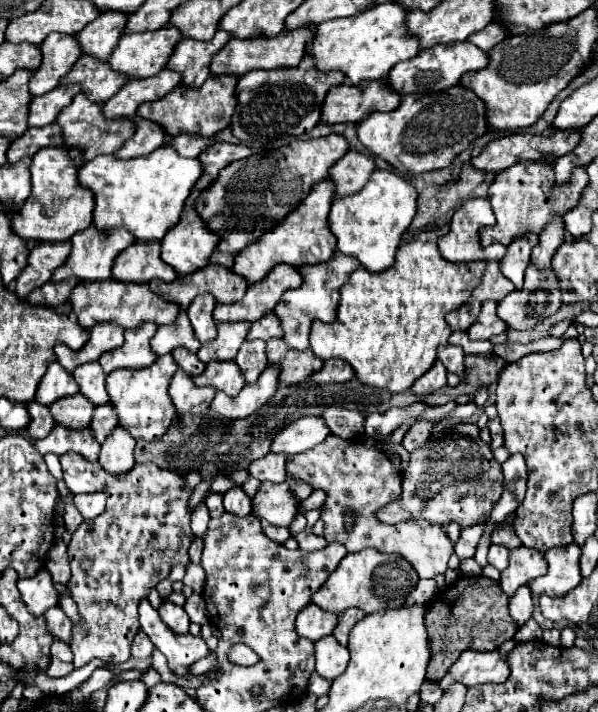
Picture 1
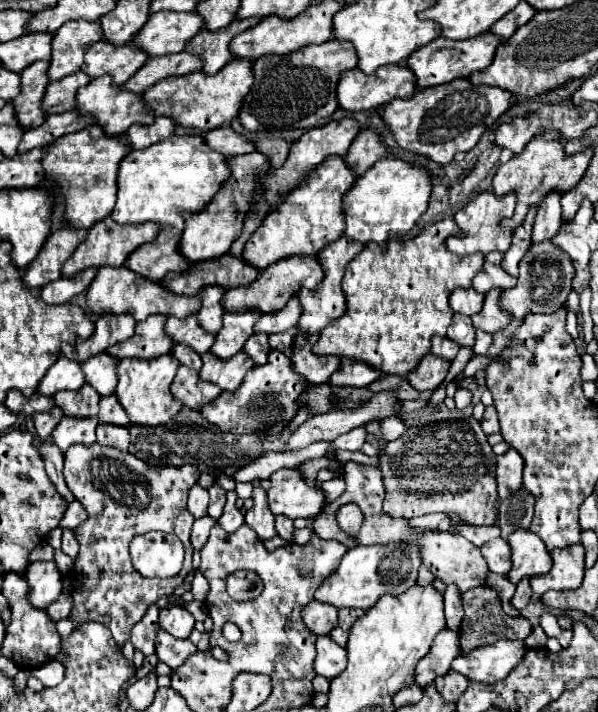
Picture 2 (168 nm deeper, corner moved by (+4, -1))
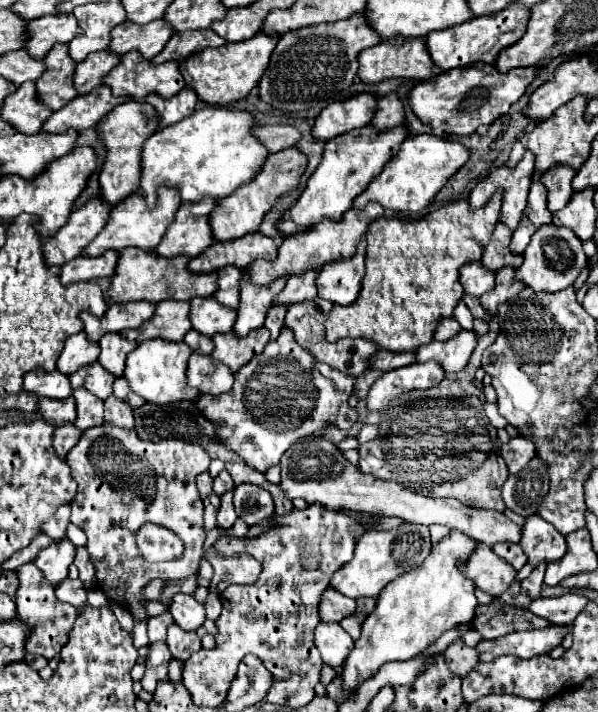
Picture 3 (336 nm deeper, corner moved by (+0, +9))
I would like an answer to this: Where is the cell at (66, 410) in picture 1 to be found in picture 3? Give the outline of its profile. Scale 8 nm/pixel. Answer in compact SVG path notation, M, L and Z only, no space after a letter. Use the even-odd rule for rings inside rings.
M98 361L94 365L86 365L86 369L78 369L78 373L70 375L70 383L74 389L86 387L90 393L94 393L100 399L106 399L112 395L112 385L116 377L112 373L106 373Z

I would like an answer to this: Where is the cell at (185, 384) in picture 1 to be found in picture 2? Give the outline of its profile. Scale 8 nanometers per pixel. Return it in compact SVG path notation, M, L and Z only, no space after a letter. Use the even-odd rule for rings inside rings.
M182 365L178 367L178 373L176 373L170 389L172 389L174 399L182 401L186 407L190 407L194 411L200 411L206 403L214 401L218 397L218 393L222 393L220 387L214 387L214 383L202 381L196 371L182 367Z

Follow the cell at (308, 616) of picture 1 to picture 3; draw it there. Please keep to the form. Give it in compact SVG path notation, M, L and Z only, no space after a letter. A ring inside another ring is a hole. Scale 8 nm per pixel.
M328 587L322 595L322 603L320 603L320 617L322 621L342 621L348 615L354 615L356 609L356 601L338 593L336 589Z

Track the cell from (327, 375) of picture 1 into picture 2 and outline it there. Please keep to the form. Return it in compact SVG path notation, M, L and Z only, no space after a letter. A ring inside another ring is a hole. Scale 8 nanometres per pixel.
M342 359L338 371L330 377L330 383L338 385L338 387L346 387L346 385L350 385L350 387L366 387L378 377L380 377L380 373L374 371L372 367L368 367L366 363L354 361L354 365L352 365L350 361Z

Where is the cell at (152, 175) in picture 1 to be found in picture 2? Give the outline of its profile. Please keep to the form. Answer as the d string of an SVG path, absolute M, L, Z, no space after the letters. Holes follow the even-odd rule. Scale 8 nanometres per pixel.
M188 135L188 137L176 137L164 139L162 143L154 143L140 151L130 151L118 167L118 201L112 211L112 219L118 225L140 225L140 223L158 223L168 225L176 229L184 229L184 217L186 211L200 211L204 209L214 193L220 189L220 185L230 177L230 171L226 167L226 157L208 149L200 135Z

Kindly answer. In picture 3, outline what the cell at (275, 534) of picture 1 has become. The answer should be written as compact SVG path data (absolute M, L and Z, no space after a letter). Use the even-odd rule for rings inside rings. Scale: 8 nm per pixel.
M244 483L234 489L234 509L246 525L256 525L274 515L274 501L262 487Z

